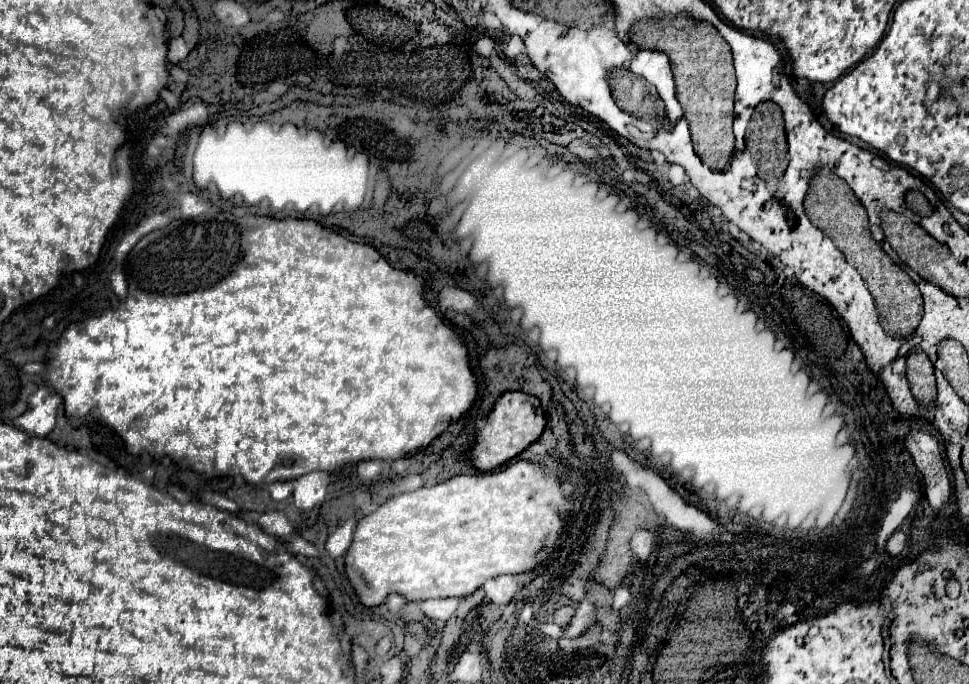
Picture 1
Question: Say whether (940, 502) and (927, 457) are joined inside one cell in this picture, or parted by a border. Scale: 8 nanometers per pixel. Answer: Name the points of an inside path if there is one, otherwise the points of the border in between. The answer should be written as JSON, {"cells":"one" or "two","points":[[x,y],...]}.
{"cells":"one","points":[[943,479]]}

